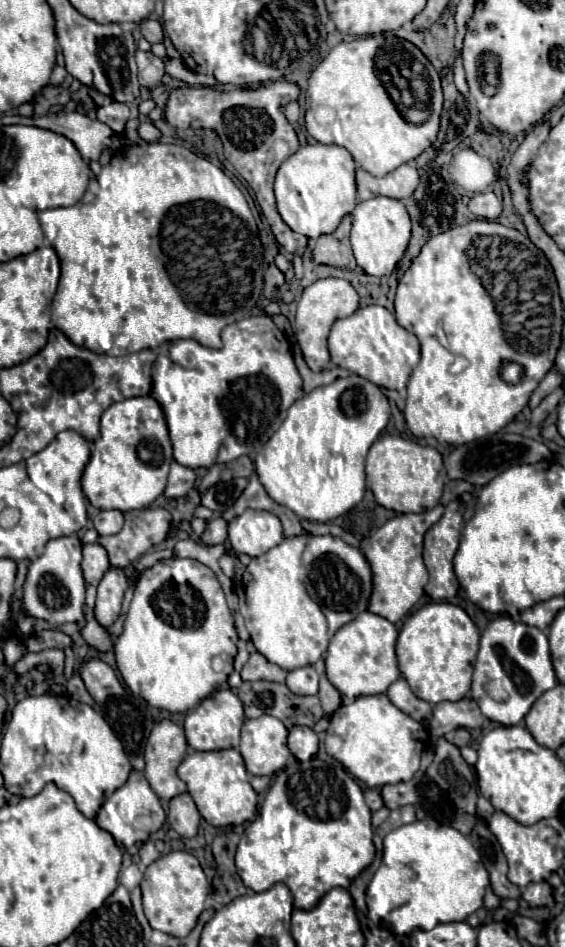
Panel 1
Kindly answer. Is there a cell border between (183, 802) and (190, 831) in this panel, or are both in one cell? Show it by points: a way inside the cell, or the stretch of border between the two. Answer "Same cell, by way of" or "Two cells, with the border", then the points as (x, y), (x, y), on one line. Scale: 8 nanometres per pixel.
Same cell, by way of (182, 817)

